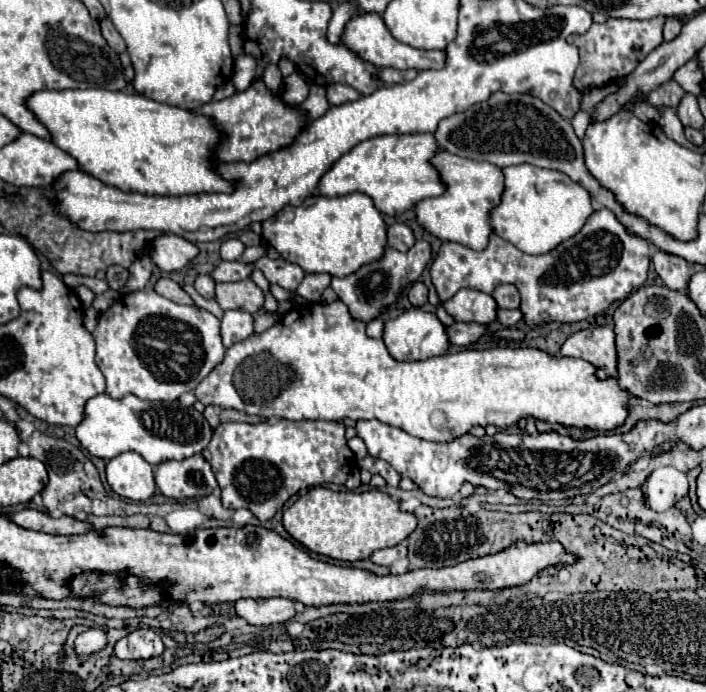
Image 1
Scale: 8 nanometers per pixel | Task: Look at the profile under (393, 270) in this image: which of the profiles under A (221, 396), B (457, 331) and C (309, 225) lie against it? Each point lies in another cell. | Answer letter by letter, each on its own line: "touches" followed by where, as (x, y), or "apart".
A: touches (350, 311)
B: apart
C: touches (361, 266)

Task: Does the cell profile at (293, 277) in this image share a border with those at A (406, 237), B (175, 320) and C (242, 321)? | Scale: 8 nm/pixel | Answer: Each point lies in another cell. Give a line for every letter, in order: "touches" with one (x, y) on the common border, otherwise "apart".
A: apart
B: apart
C: apart

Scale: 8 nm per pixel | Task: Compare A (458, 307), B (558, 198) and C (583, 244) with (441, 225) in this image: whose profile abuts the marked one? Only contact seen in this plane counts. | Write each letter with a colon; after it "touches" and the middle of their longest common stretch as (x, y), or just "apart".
A: apart
B: touches (498, 203)
C: touches (470, 247)

